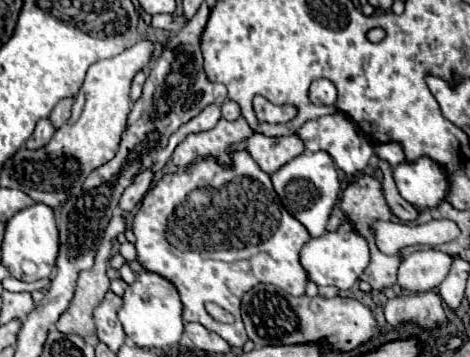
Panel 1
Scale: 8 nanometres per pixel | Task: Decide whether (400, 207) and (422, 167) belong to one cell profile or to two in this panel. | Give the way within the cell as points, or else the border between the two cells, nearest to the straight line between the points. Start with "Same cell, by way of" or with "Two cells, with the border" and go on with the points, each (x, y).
Two cells, with the border (394, 167), (393, 177), (399, 194), (420, 211)

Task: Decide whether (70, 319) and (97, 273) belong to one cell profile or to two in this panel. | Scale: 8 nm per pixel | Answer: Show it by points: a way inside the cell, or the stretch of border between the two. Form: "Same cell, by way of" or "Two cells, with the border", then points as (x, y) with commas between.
Same cell, by way of (72, 321)

